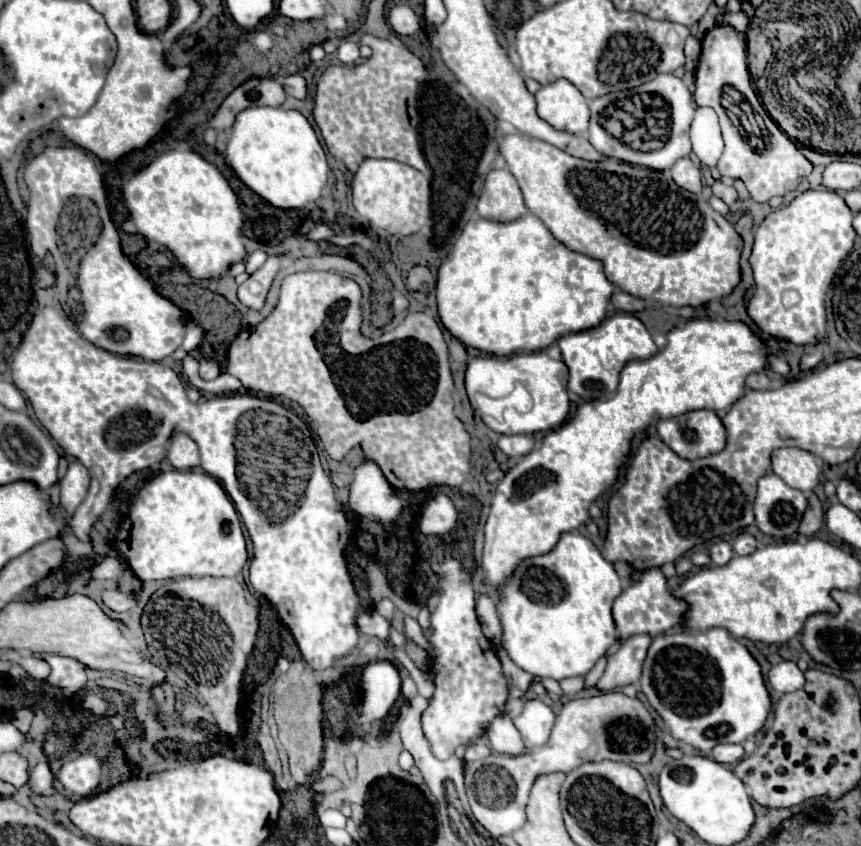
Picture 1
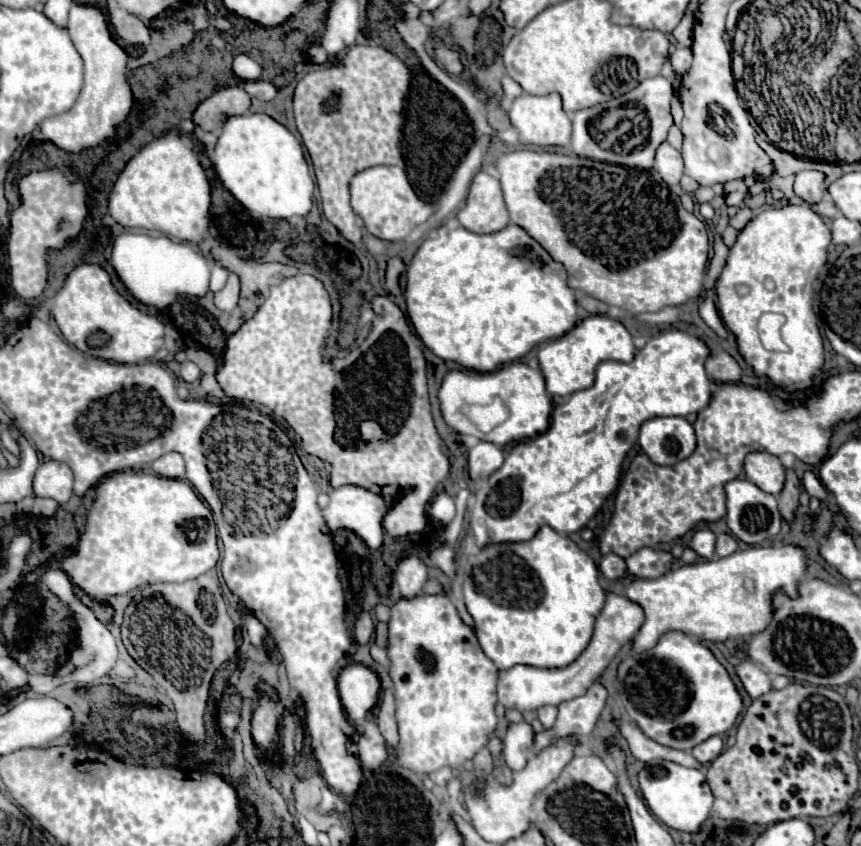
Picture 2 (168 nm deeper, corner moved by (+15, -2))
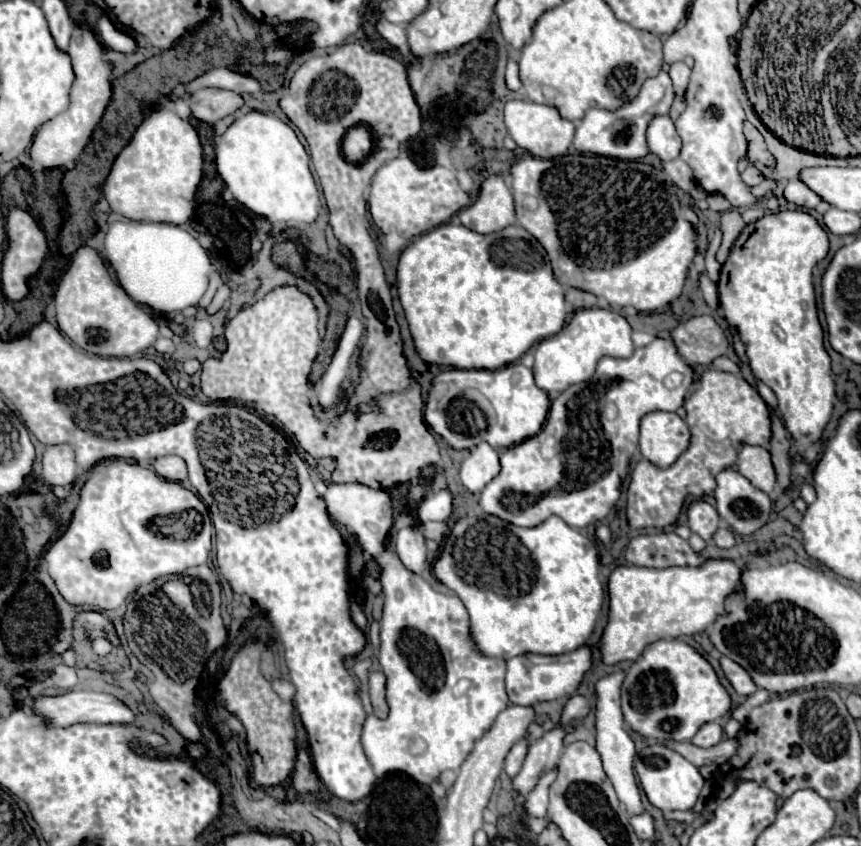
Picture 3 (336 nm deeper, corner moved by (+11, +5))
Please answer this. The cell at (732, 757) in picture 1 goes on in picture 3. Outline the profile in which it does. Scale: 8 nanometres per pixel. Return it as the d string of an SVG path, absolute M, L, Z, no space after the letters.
M711 721L711 723L705 723L705 725L697 731L697 735L691 739L691 743L697 745L697 747L713 747L713 745L717 745L721 739L723 739L723 729L721 729L721 725L715 723L715 721Z

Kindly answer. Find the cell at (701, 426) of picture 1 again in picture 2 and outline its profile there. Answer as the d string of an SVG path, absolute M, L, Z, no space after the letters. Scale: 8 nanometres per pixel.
M651 418L641 424L639 446L653 464L671 466L689 458L697 440L693 426L685 418Z

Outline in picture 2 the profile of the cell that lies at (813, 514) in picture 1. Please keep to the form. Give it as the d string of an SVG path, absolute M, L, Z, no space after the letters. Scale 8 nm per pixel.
M793 468L785 470L785 486L779 494L779 512L785 520L791 520L795 514L795 508L799 504L799 494L801 494L801 482L795 474Z

